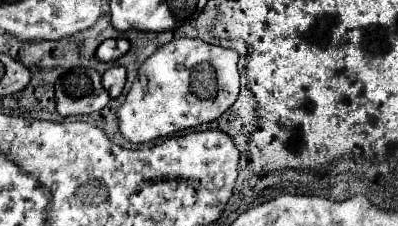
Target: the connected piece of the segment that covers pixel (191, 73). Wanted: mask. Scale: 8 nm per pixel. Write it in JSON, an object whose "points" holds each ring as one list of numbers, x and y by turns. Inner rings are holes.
{"points":[[174,39,158,47,140,67,146,77,146,85,136,79,126,101,116,111,120,133,130,143,148,143,218,119,236,101,240,91,240,73,236,63,236,51,204,43,202,39],[192,91,198,91,198,97]]}

